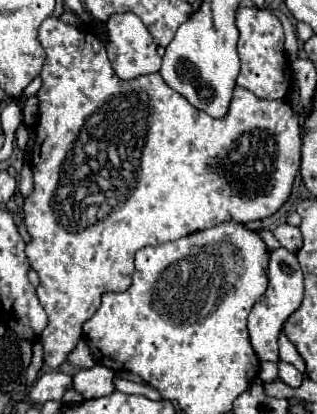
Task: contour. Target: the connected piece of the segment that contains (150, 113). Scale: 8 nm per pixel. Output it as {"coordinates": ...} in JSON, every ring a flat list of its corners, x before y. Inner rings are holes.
{"coordinates":[[47,17,39,27,37,37,39,37,39,43,45,49,47,57,45,57,43,71,41,71,43,85,35,95,39,99,37,137,35,137,33,151,31,151,31,155,33,155,31,157,31,171,33,171,33,179,35,179,35,189,25,199,25,205,23,205,25,227,27,227,27,233,31,237,31,241,25,245,25,253,27,253,31,267,39,273,41,283,37,287,37,297,39,297,39,301,41,301,41,305,49,317,49,323,43,329,41,339,43,339,43,347,45,347,45,363,55,369,63,361,67,361,67,355,71,353,71,349,81,339,81,327,99,309,101,295,105,291,117,291,119,293,119,291,129,289,131,273,133,273,133,257,135,257,137,249,147,247,147,245,161,245,167,241,175,241,179,237,185,237,185,235,201,231,201,229,209,229,209,227,219,225,223,221,249,223,249,221,259,221,259,219,271,217,291,195,291,187,293,187,295,175,299,171,301,125,299,125,297,114,287,101,259,99,249,89,243,89,243,87,235,87,227,115,221,119,213,119,207,113,195,109,183,95,173,91,163,81,163,77,159,73,151,73,151,75,135,77,131,81,123,81,115,75,115,71,107,59,105,43,99,37,95,37,93,33,85,33,73,25,67,25,57,17],[245,191,249,191,249,195,253,195,253,199,245,201]]}

